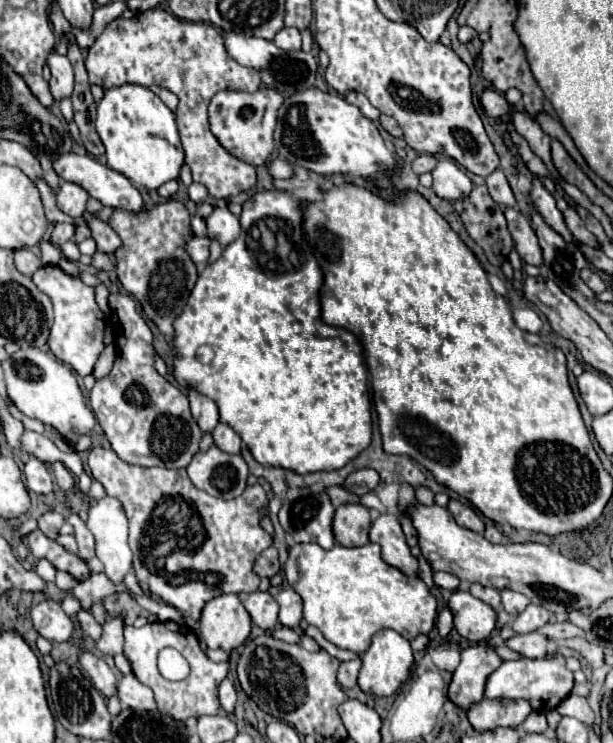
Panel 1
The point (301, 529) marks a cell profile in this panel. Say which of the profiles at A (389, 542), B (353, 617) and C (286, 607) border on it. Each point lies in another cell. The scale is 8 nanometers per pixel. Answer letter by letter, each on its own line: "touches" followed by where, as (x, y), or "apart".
A: apart
B: touches (316, 543)
C: apart

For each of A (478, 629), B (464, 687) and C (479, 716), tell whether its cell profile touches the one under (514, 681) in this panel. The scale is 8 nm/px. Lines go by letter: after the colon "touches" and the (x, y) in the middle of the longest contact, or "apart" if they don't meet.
A: apart
B: touches (490, 676)
C: touches (511, 699)

